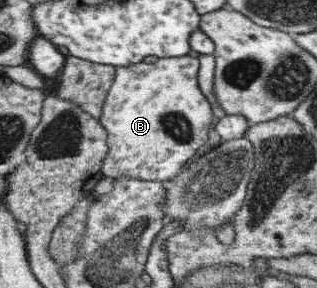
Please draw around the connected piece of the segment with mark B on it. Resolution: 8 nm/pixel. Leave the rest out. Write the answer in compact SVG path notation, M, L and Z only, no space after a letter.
M182 56L158 58L155 63L135 63L114 67L115 77L106 93L98 123L106 133L107 153L101 164L101 174L108 178L129 176L131 178L160 182L173 179L185 161L207 140L211 122L211 105L203 97L197 85L198 60Z

